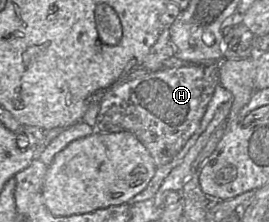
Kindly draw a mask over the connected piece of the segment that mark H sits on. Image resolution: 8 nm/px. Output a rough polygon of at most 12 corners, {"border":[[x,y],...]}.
{"border":[[220,62],[108,91],[95,131],[131,132],[156,167],[196,132]]}

